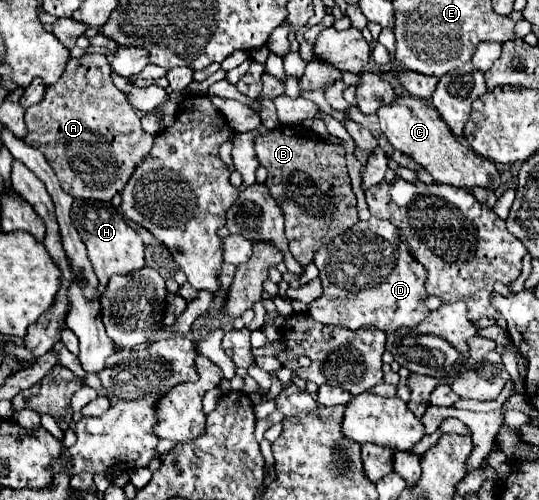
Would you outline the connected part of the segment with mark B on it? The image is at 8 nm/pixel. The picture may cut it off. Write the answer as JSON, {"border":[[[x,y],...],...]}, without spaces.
{"border":[[[279,126],[259,136],[255,150],[261,166],[269,170],[265,184],[285,214],[289,252],[301,266],[307,266],[319,248],[359,220],[343,146],[327,144],[303,126]]]}

